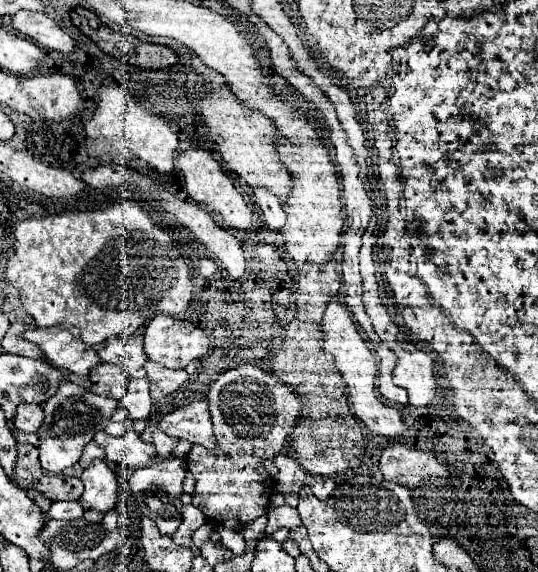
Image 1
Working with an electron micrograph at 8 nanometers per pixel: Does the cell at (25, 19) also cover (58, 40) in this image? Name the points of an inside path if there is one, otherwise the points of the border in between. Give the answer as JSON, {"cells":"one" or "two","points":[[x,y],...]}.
{"cells":"one","points":[[41,28]]}

